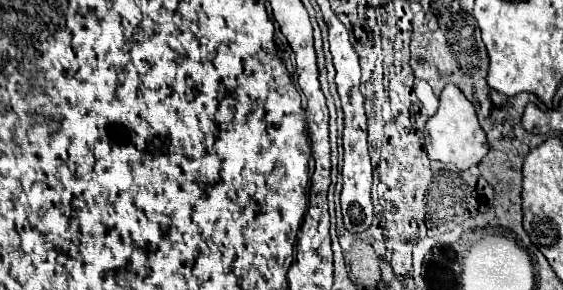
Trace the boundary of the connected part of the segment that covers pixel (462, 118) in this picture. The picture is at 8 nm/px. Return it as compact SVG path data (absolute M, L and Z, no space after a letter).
M447 85L441 93L439 109L433 117L429 117L425 125L425 149L429 159L441 161L441 163L453 163L459 171L467 171L473 165L477 165L489 151L485 131L481 129L475 107L467 97L461 93L459 87Z

